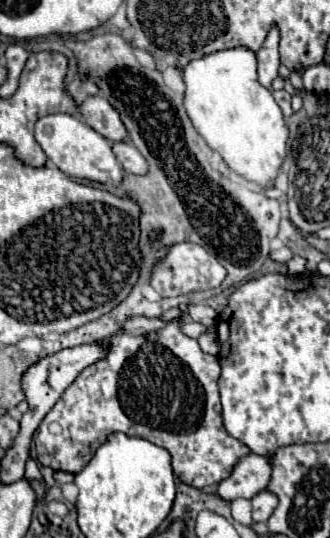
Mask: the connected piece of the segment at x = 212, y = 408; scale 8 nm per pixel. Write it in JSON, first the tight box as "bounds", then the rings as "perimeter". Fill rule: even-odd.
{"bounds":[34,318,250,488],"perimeter":[[[174,318],[164,328],[140,336],[122,332],[110,338],[96,340],[98,344],[106,344],[106,356],[78,374],[78,378],[64,390],[60,400],[44,416],[42,424],[36,430],[34,444],[38,462],[42,466],[78,474],[90,462],[98,446],[108,438],[108,434],[124,432],[128,436],[140,436],[166,448],[172,454],[174,474],[184,484],[196,488],[218,486],[232,474],[236,462],[248,456],[250,448],[240,440],[232,438],[222,424],[222,406],[216,384],[220,376],[218,358],[204,354],[198,342],[180,330],[182,320],[184,318]]]}

